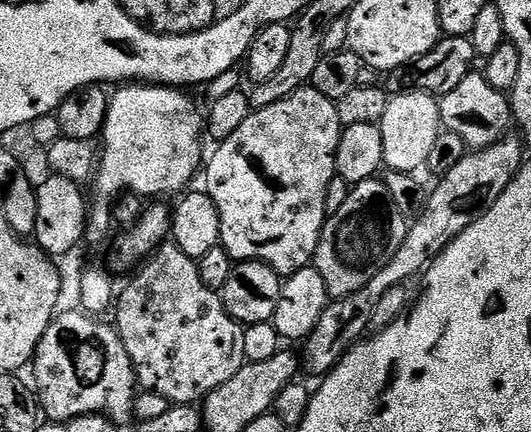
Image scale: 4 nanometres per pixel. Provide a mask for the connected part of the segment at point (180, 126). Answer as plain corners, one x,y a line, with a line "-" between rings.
125,84
120,88
114,89
117,91
112,91
109,100
109,111
107,112
107,120
105,121
105,129
101,131
99,138
100,141
105,141
105,147
102,145
99,150
99,161
95,166
95,177
92,179
91,187
93,186
93,194
91,190
91,202
97,206
101,206
96,211
95,209
90,213
89,224
87,227
88,241
91,243
97,242
100,238
105,238
109,234
109,210
105,206
109,206
117,197
120,196
124,190
130,190
133,194
142,194
145,198
153,198
149,200
157,200
160,194
173,194
172,196
177,196
186,189
185,186
193,178
193,173
200,171
203,166
203,154
201,158
201,130
203,134
203,114
197,111
197,106
188,98
186,91
181,88
174,88
172,86
154,86
152,84

